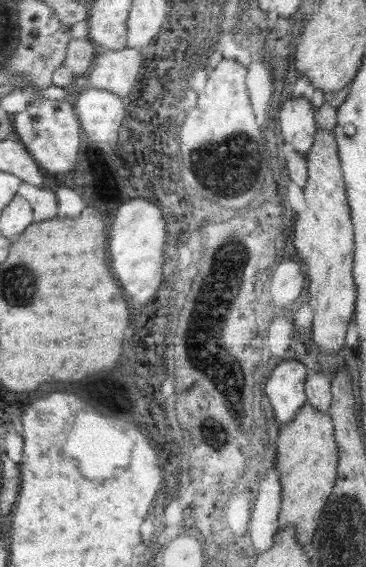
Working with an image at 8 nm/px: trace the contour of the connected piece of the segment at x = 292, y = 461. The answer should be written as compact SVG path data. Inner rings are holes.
M307 402L290 422L281 425L274 441L277 446L274 466L279 472L282 487L279 528L292 525L298 542L304 546L312 540L323 506L336 482L339 458L331 416Z

